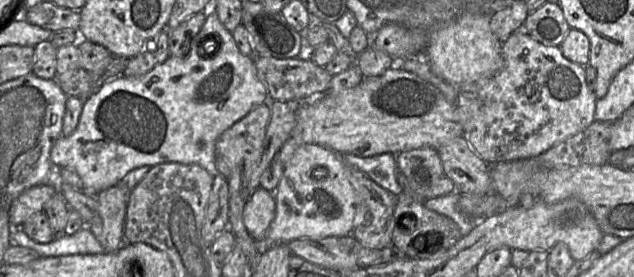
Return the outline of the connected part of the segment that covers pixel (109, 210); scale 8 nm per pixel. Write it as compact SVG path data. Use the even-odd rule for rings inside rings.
M120 182L95 195L99 204L98 215L86 226L106 253L116 251L124 243L124 222L130 193L129 187Z

